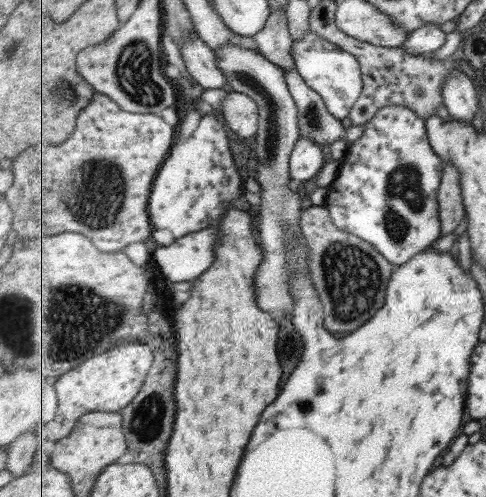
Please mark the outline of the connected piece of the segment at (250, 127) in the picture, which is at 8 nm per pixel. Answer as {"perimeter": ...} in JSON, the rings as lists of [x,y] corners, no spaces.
{"perimeter":[[[229,91],[221,104],[223,120],[238,136],[255,138],[259,130],[259,105],[246,94]]]}

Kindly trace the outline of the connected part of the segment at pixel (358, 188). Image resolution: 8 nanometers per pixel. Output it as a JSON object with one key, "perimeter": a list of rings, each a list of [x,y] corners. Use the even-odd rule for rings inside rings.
{"perimeter":[[[385,106],[385,108],[381,108],[377,112],[377,116],[373,120],[367,120],[363,125],[365,125],[365,134],[359,140],[351,142],[351,146],[347,150],[347,156],[342,159],[343,167],[339,171],[339,176],[337,176],[337,180],[333,182],[333,185],[329,187],[329,194],[327,194],[328,201],[325,202],[324,206],[330,210],[331,217],[334,218],[334,224],[340,230],[363,238],[366,242],[373,244],[379,252],[382,252],[383,256],[386,256],[387,260],[391,261],[391,263],[401,266],[413,259],[419,252],[431,247],[442,236],[443,224],[438,192],[442,186],[444,160],[432,147],[429,134],[427,134],[427,118],[419,118],[417,112],[413,112],[411,108],[405,108],[405,106]]]}

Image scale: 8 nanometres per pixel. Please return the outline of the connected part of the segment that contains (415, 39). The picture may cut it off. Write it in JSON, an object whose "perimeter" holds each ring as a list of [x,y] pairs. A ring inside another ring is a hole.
{"perimeter":[[[429,23],[409,34],[401,47],[411,55],[434,53],[446,44],[447,34],[439,23]]]}

